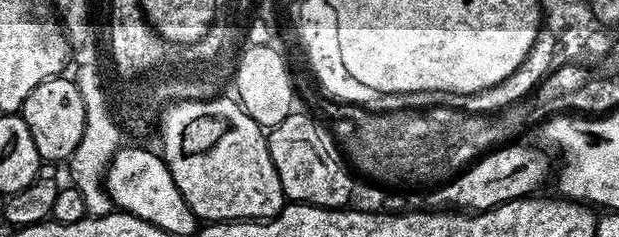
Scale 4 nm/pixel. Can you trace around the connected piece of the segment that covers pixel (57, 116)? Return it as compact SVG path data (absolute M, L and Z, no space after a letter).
M59 76L44 79L36 88L28 93L20 111L24 124L28 124L28 132L32 132L32 144L36 144L36 152L43 163L65 163L76 152L76 144L80 144L80 136L84 136L84 96L80 96L80 88L73 77Z

